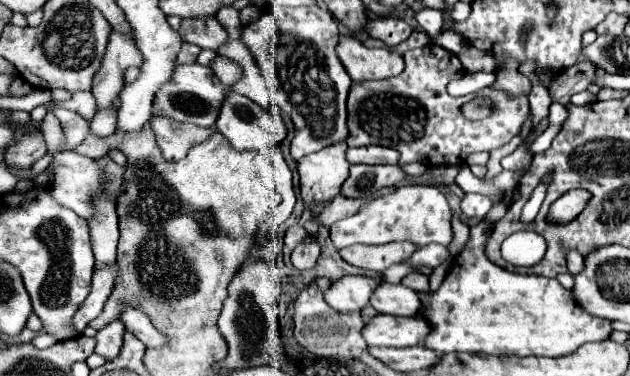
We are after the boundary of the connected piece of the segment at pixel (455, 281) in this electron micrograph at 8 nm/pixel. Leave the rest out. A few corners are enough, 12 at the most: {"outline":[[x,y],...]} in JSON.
{"outline":[[488,221],[420,295],[436,353],[562,357],[608,339],[556,279],[484,255]]}

